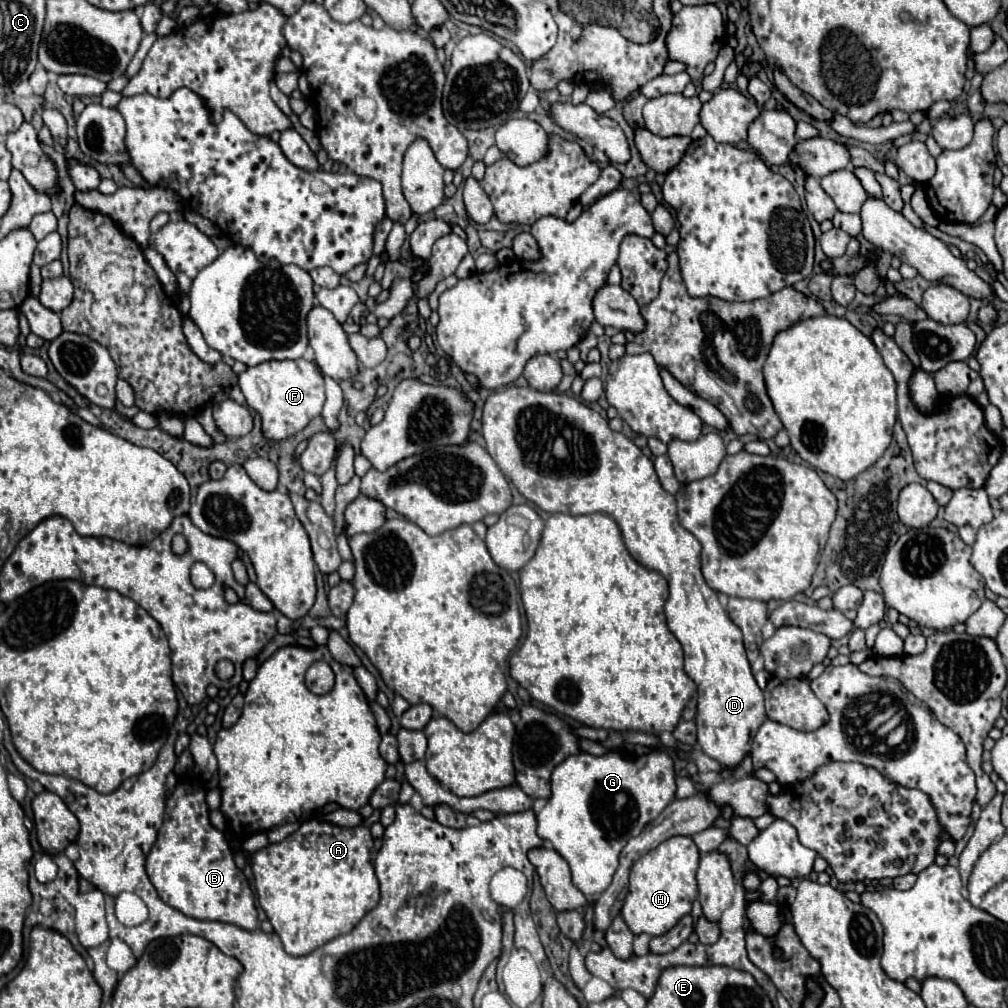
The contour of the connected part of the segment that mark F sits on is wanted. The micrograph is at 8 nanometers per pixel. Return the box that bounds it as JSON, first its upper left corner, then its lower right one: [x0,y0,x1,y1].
[238,360,324,440]

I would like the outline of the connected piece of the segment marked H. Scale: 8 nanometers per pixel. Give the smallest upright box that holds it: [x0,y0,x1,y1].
[622,836,698,936]

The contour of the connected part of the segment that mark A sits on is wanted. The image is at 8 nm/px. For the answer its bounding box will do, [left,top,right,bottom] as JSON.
[250,818,380,956]

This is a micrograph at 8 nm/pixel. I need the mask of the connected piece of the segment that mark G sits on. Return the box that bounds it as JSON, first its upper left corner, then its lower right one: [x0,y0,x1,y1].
[536,750,676,896]

